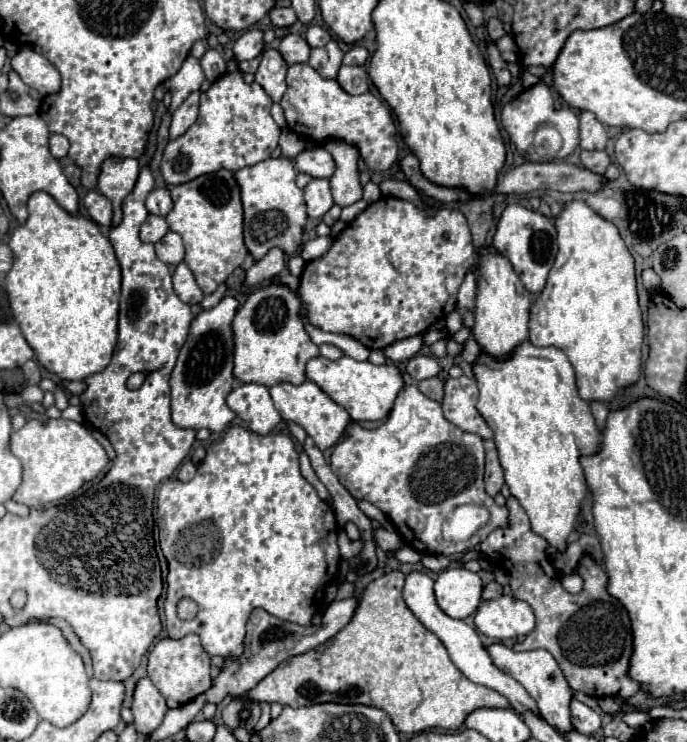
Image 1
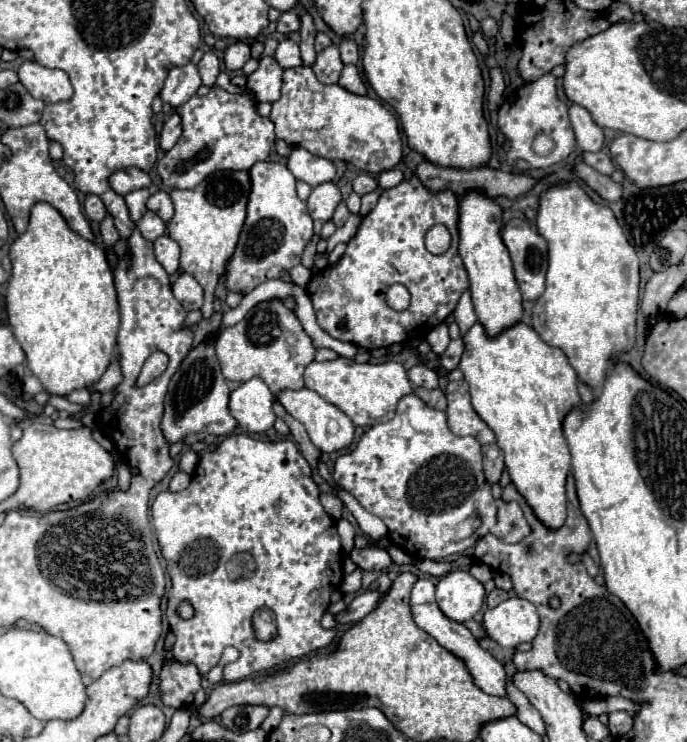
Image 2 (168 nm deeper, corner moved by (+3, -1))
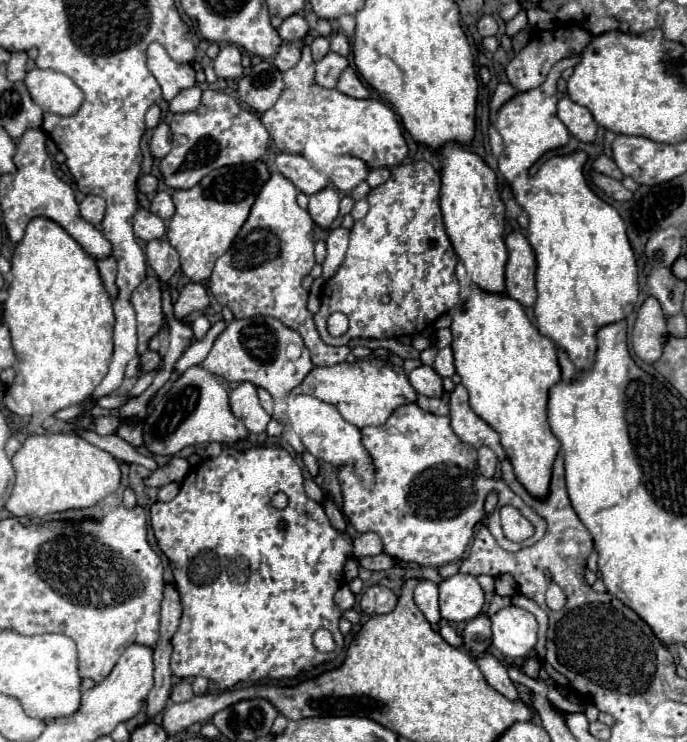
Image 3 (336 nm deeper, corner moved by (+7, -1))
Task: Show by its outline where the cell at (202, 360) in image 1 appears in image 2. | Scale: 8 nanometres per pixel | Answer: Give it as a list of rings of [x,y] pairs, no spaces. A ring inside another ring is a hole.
[[[207,334],[205,342],[191,348],[169,382],[169,390],[165,396],[165,416],[161,422],[161,430],[169,440],[169,444],[177,440],[185,440],[185,444],[193,444],[203,440],[207,434],[227,436],[237,426],[237,420],[231,416],[227,408],[229,386],[221,374],[213,340],[215,334]]]

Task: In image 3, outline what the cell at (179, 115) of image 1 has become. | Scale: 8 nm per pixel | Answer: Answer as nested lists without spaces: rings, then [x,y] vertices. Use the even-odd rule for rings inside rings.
[[[161,122],[153,130],[149,152],[151,152],[153,158],[163,158],[163,156],[167,156],[169,150],[171,150],[171,132],[169,132],[169,126],[165,122]]]

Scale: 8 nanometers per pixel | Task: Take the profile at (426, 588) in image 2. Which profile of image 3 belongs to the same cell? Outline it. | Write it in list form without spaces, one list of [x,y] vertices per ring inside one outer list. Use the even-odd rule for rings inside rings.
[[[421,580],[415,588],[415,604],[419,606],[419,610],[425,614],[425,618],[429,620],[429,624],[433,626],[433,630],[437,630],[437,622],[441,620],[439,616],[439,594],[437,594],[437,584],[431,582],[431,580]]]

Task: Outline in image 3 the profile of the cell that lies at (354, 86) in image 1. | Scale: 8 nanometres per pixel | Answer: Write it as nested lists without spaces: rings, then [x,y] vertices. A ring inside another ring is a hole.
[[[347,68],[341,74],[341,78],[337,82],[337,90],[351,98],[369,98],[371,96],[369,88],[363,84],[363,80],[357,76],[357,72],[353,68]]]

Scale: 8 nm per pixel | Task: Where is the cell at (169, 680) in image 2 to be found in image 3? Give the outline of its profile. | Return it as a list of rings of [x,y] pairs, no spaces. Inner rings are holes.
[[[181,682],[173,688],[171,692],[171,700],[173,702],[187,702],[193,698],[193,690],[191,690],[191,684],[189,682]]]

